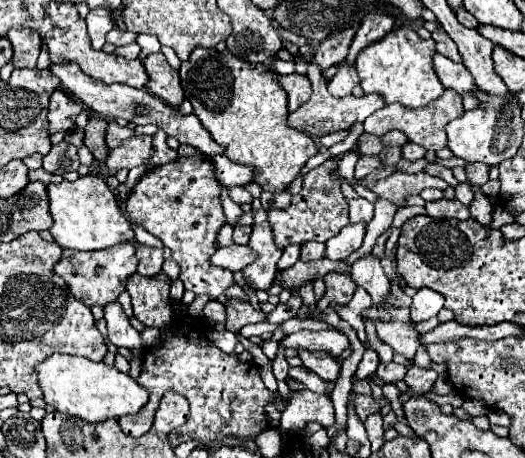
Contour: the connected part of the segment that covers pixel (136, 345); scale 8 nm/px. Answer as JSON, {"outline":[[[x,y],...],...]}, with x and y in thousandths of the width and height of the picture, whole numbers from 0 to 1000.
{"outline":[[[213,659],[198,672],[198,699],[206,707],[206,742],[217,755],[236,755],[244,764],[274,764],[267,725],[248,707],[225,659]]]}

